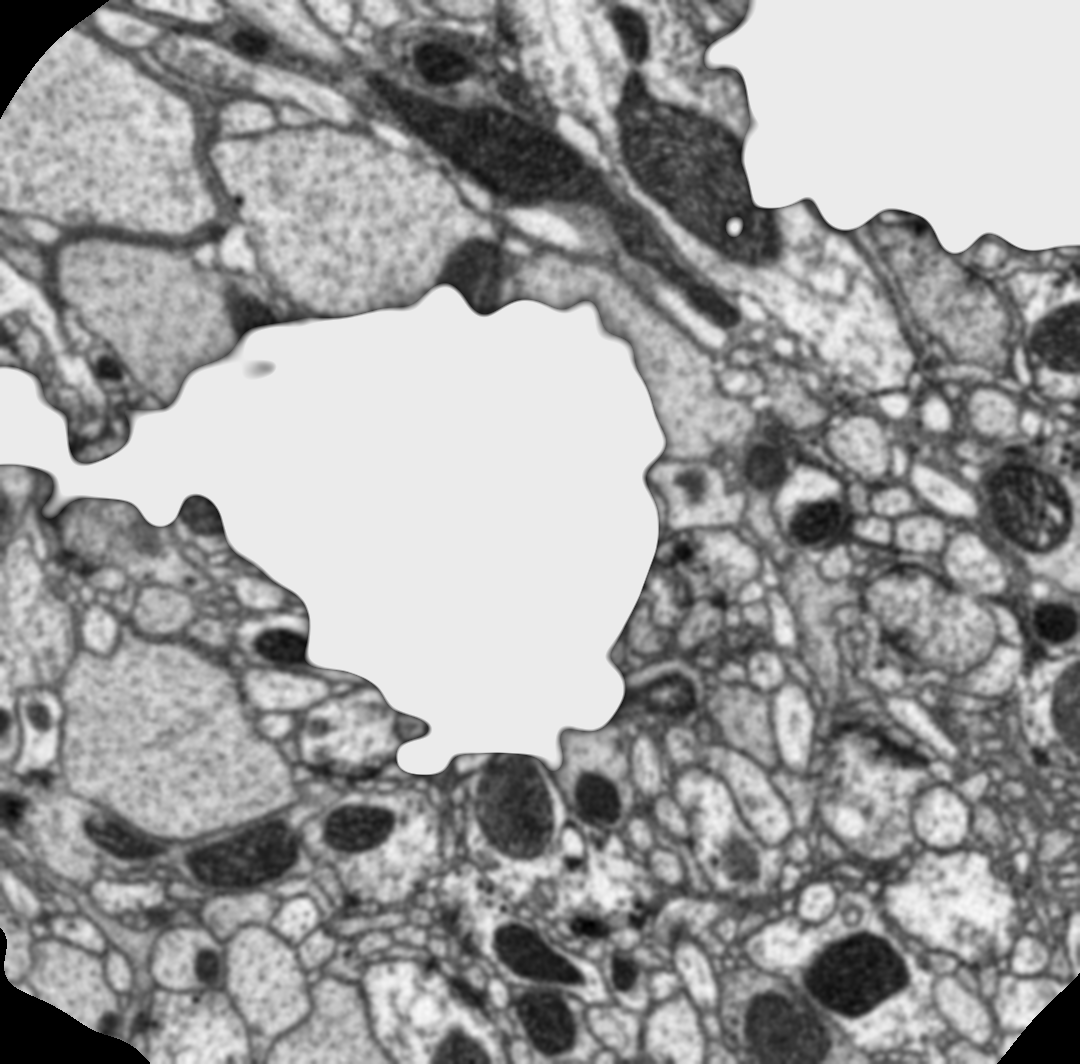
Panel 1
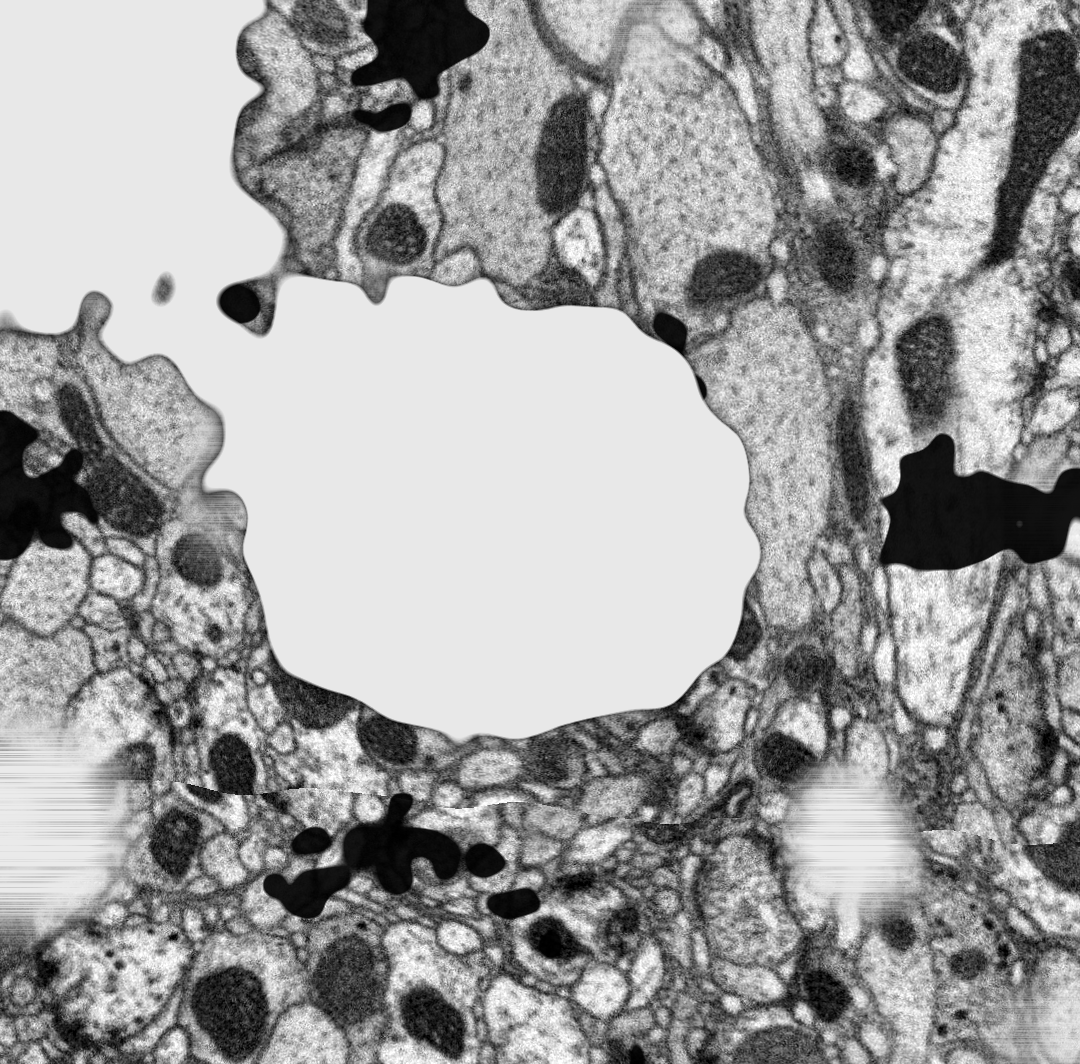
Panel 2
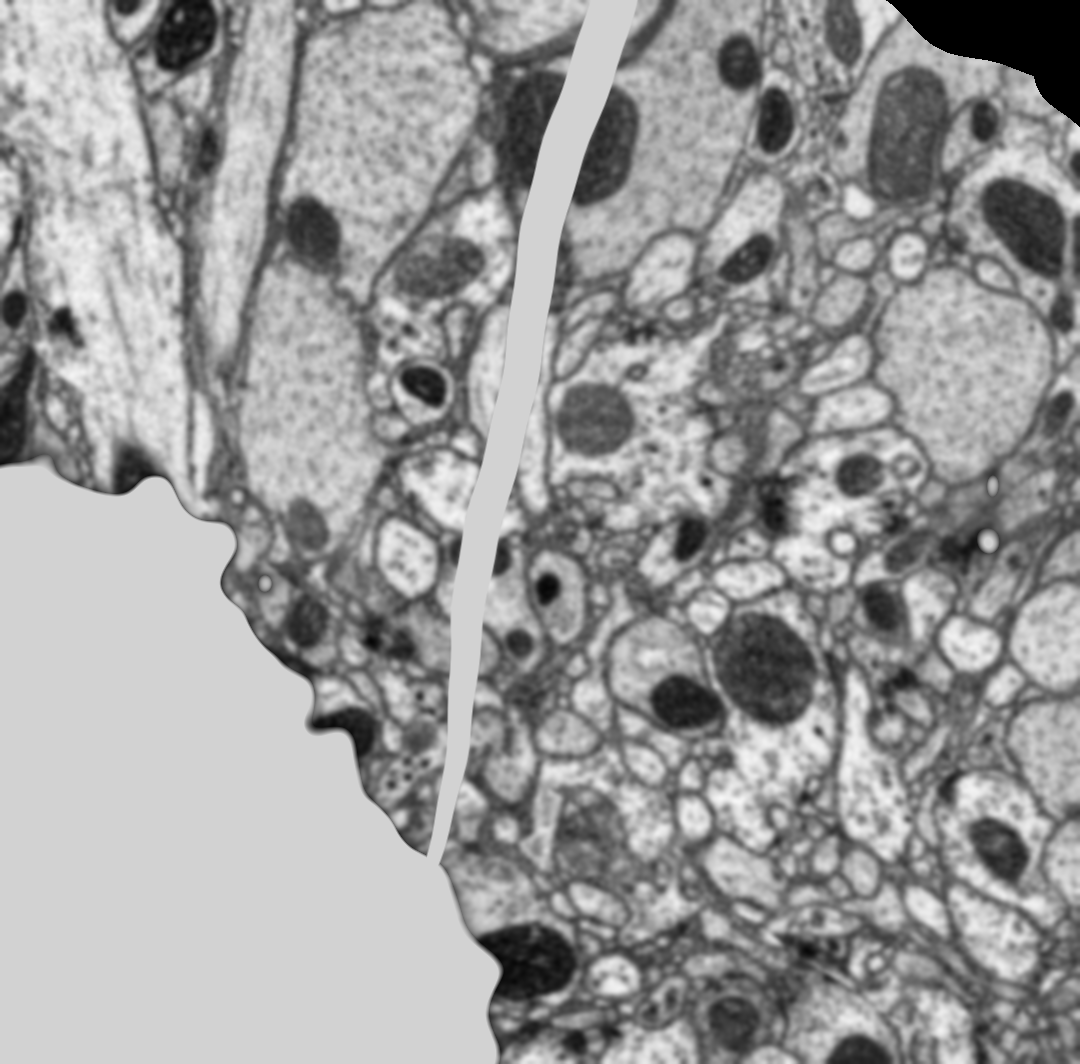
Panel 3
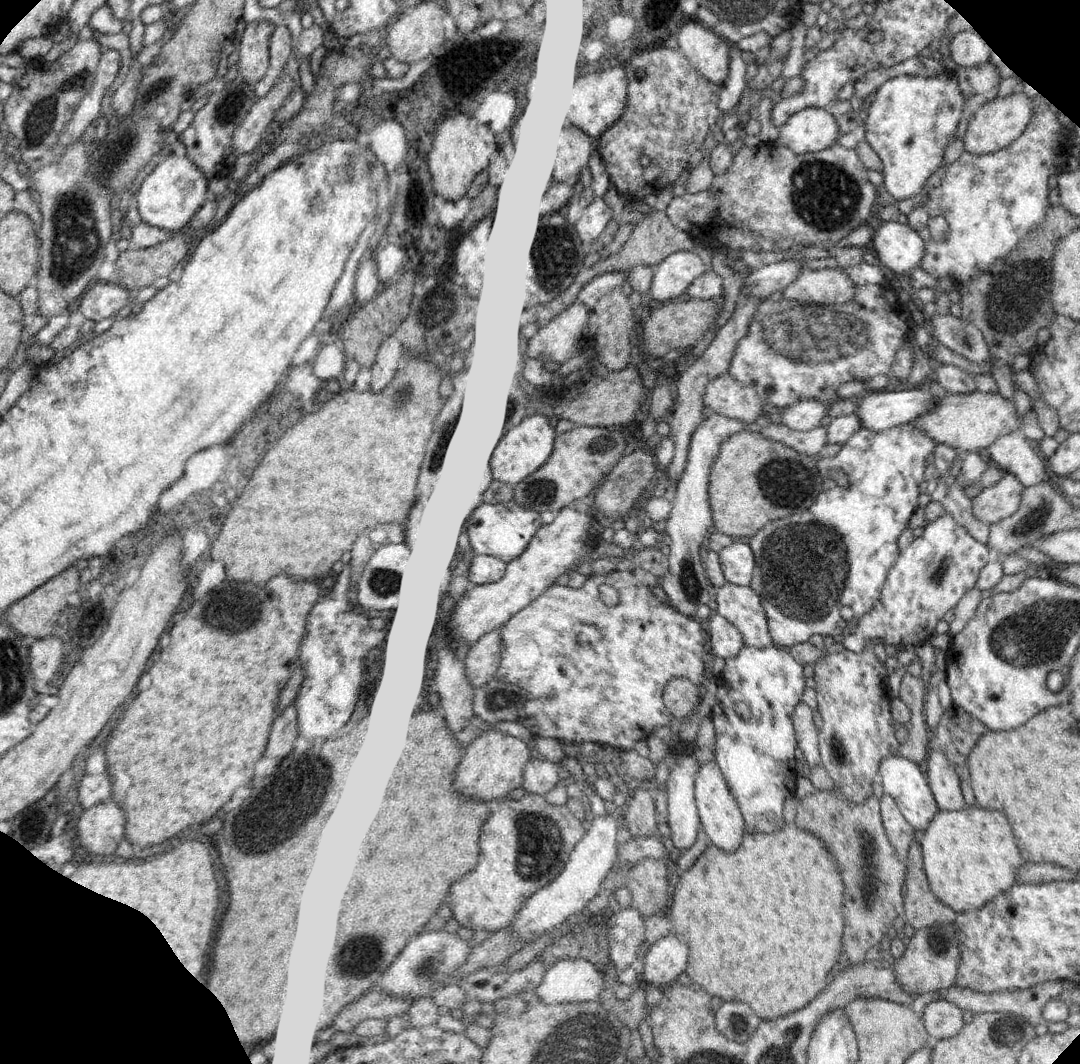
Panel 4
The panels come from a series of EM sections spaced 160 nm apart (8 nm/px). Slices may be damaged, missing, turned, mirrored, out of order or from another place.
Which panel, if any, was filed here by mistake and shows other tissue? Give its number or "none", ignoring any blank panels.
none

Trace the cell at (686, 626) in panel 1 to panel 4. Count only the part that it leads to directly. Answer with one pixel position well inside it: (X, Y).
(612, 318)

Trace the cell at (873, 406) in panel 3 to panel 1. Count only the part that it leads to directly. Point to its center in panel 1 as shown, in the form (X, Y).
(274, 691)

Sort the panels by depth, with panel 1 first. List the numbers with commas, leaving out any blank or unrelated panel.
1, 2, 4, 3

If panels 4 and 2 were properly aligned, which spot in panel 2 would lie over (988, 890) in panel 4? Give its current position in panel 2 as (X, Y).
(23, 566)

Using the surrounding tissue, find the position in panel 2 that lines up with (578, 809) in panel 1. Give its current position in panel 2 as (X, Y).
(365, 738)

